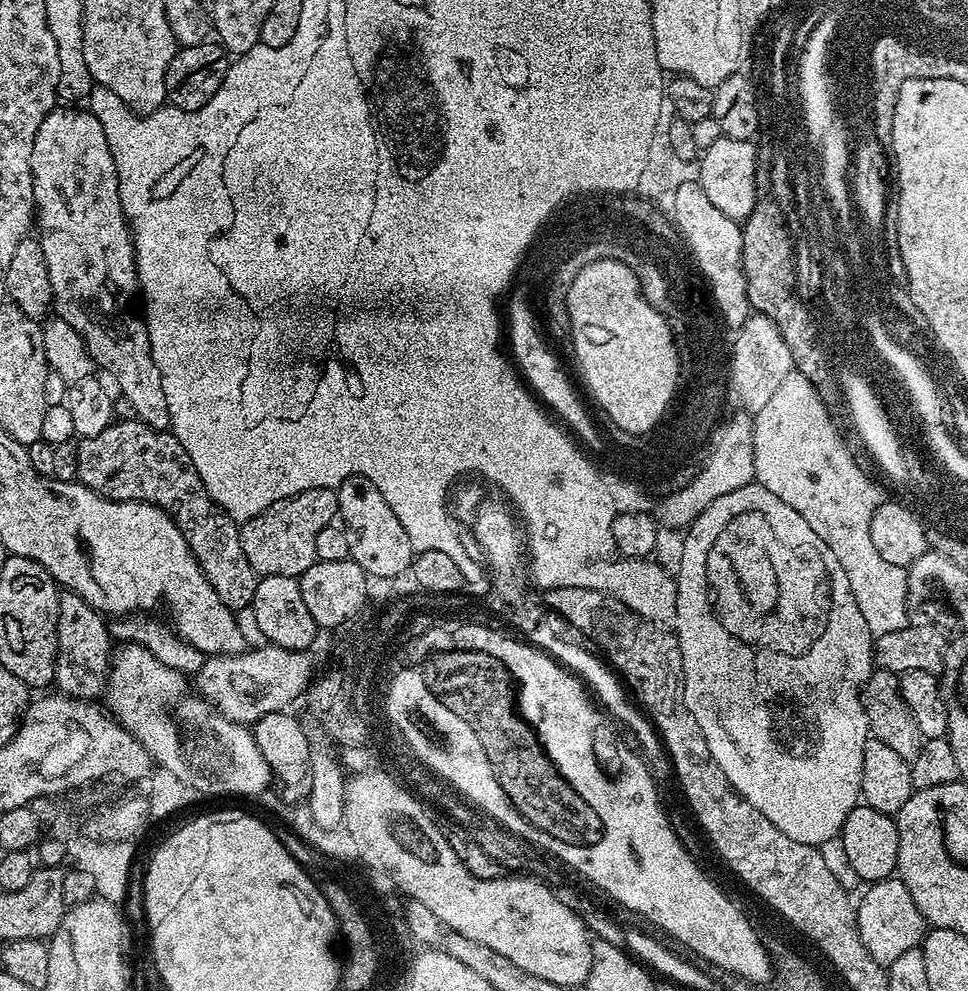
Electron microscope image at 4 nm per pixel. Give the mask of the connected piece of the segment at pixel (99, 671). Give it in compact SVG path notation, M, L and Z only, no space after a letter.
M67 590L60 592L58 601L58 630L56 631L56 679L55 687L65 696L76 696L79 700L92 700L103 693L108 679L108 670L114 655L114 640L110 628L104 625L105 617L97 612L78 594Z

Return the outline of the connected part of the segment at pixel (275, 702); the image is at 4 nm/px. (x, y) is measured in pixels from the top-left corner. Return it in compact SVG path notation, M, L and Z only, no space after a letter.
M275 646L263 647L256 648L253 652L245 650L229 656L209 656L205 659L199 672L195 673L194 684L199 695L203 696L205 700L212 701L219 707L223 716L229 716L237 724L251 726L266 714L285 711L289 706L292 706L288 704L294 703L303 692L305 695L313 683L311 656L313 653L311 651L291 652Z

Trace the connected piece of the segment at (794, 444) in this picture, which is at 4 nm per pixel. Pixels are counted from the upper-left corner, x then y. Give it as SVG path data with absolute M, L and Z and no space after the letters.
M795 370L788 373L779 383L778 390L771 395L770 402L767 402L754 417L753 458L756 467L754 480L766 490L770 490L770 494L778 494L778 498L782 498L786 506L794 506L794 510L798 510L798 514L802 514L802 518L810 522L810 530L820 530L820 478L824 480L832 478L834 486L838 484L836 480L846 480L840 482L846 486L858 486L858 488L846 488L846 504L838 502L838 506L834 506L838 512L852 512L852 510L856 512L856 514L840 514L840 522L846 522L844 528L848 532L844 532L844 536L838 536L842 534L842 524L840 524L840 532L834 530L836 536L826 536L826 538L828 540L840 538L840 542L834 540L830 550L834 550L834 558L842 562L842 570L846 570L846 578L850 578L850 590L854 594L854 602L858 602L858 610L862 610L866 626L870 626L873 637L877 638L902 630L910 624L907 600L908 574L905 569L894 566L894 562L886 562L886 558L882 558L882 554L878 554L878 550L874 548L874 541L870 538L870 522L877 506L882 503L882 496L876 489L875 482L871 480L873 477L852 464L844 448L840 447L840 441L837 440L831 425L832 415L829 405L824 404L805 374Z

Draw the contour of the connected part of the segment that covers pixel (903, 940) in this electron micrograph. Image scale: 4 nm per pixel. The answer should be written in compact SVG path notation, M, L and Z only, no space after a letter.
M899 878L877 880L869 883L861 898L855 905L856 929L862 938L862 946L882 966L891 966L906 954L906 950L920 948L926 935L924 915L914 906L914 898L910 898L910 890L906 890Z

